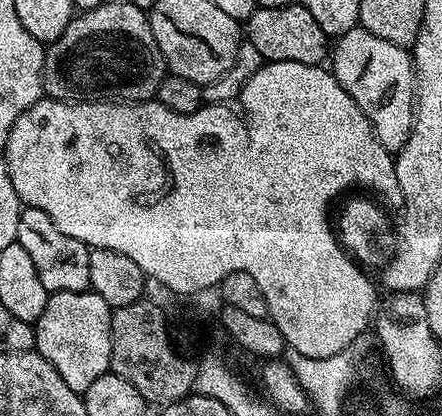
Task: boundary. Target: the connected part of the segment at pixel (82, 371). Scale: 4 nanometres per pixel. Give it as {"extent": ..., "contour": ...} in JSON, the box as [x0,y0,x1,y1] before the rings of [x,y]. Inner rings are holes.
{"extent":[35,290,112,394],"contour":[[[92,290],[52,293],[35,322],[35,351],[67,382],[72,392],[84,394],[87,386],[109,371],[112,311]]]}

